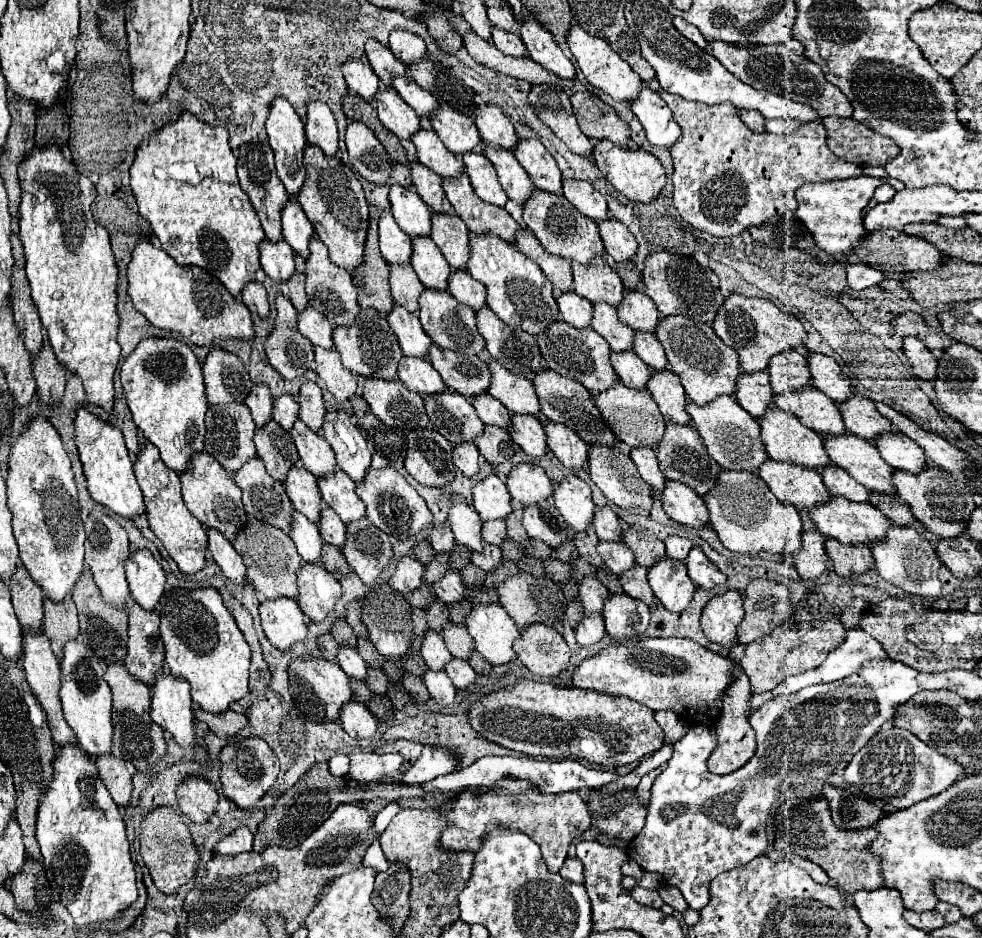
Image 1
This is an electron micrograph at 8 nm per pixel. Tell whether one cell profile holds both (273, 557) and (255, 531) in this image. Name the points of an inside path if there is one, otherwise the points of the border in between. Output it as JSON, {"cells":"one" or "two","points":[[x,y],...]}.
{"cells":"one","points":[[267,543]]}

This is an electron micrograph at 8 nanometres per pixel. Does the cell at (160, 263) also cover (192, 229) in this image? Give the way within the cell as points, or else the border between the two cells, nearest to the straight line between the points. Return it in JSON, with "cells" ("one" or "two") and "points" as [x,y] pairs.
{"cells":"two","points":[[155,242],[166,254],[169,254],[176,261],[176,264],[179,264],[181,267],[203,268],[219,281]]}

